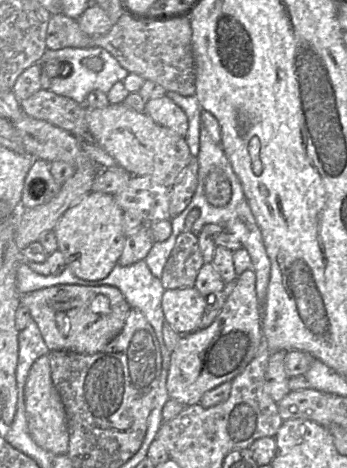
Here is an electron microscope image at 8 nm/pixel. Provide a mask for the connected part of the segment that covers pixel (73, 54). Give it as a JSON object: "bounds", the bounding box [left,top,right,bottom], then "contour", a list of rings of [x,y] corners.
{"bounds":[36,47,130,105],"contour":[[[101,47],[47,49],[36,64],[43,66],[49,61],[59,61],[69,64],[71,67],[71,72],[66,77],[60,76],[51,79],[50,91],[68,97],[80,105],[85,104],[91,91],[100,90],[107,93],[115,83],[123,81],[130,74],[108,51]]]}

